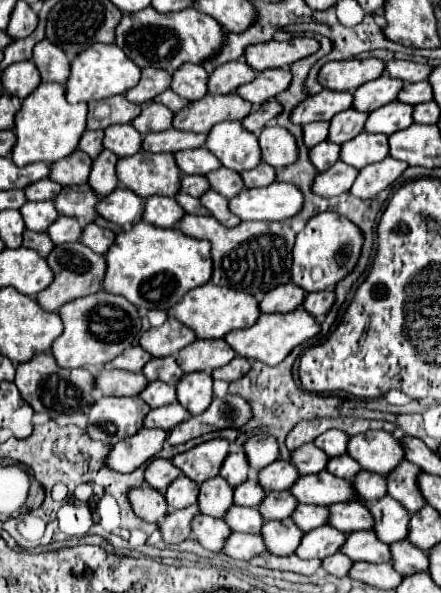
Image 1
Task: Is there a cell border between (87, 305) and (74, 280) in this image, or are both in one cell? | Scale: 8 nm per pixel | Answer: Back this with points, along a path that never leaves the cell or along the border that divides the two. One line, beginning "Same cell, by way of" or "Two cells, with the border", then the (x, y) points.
Two cells, with the border (57, 311), (60, 309), (60, 306), (63, 306), (70, 300), (98, 293), (102, 289)

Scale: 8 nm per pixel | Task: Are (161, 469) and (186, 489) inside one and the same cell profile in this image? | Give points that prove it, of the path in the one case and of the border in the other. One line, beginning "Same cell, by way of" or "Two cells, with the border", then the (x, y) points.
Two cells, with the border (163, 492), (165, 490), (165, 487), (168, 487), (169, 483), (173, 482), (181, 473)

